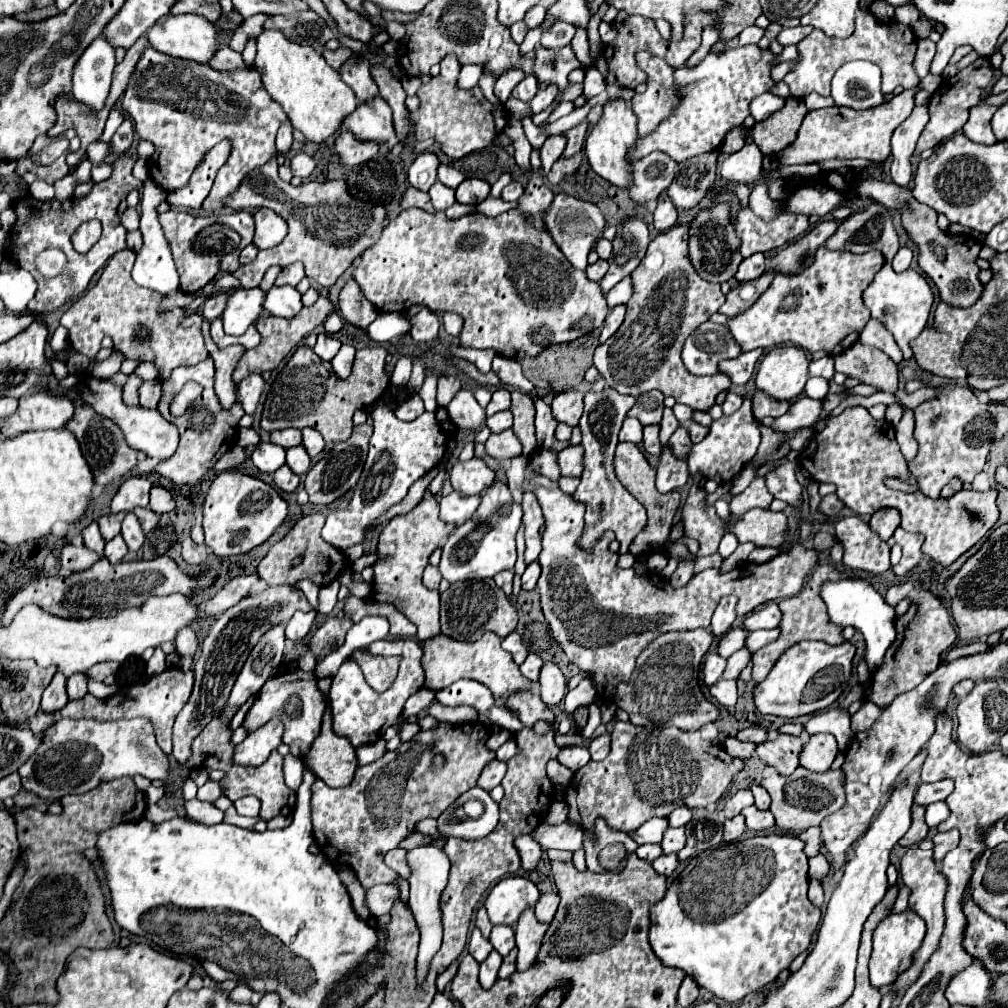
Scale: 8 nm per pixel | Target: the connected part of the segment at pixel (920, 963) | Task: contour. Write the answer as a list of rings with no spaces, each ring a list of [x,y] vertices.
[[[908,847],[908,851],[904,853],[902,861],[900,861],[900,879],[904,885],[908,885],[912,889],[912,897],[910,897],[910,909],[914,913],[918,913],[924,921],[926,921],[926,937],[922,941],[922,947],[914,953],[914,961],[910,965],[908,971],[904,971],[900,975],[900,979],[896,979],[896,983],[888,985],[890,991],[894,991],[898,997],[904,995],[904,991],[916,983],[916,979],[920,977],[920,971],[924,971],[924,965],[928,963],[928,959],[932,957],[932,951],[936,951],[936,947],[940,945],[940,935],[944,931],[944,895],[946,895],[946,879],[938,867],[938,863],[934,861],[932,851],[922,851],[920,847]]]

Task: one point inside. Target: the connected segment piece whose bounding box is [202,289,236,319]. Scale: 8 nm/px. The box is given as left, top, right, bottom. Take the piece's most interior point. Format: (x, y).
(213, 308)

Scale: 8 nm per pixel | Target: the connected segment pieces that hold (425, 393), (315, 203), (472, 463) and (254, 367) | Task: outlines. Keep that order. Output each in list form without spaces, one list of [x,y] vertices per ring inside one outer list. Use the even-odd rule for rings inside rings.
[[[430,373],[430,375],[426,377],[426,381],[424,381],[424,385],[422,385],[422,389],[420,389],[418,395],[420,395],[422,401],[424,401],[426,411],[434,413],[434,411],[438,409],[438,405],[436,405],[436,377],[434,377],[434,373]]]
[[[276,159],[252,171],[252,175],[244,179],[240,189],[232,195],[228,207],[232,209],[268,207],[282,215],[290,229],[288,237],[280,243],[280,247],[260,251],[252,263],[242,265],[240,269],[236,269],[236,273],[232,273],[240,281],[240,285],[248,289],[260,285],[268,267],[272,265],[288,267],[296,261],[304,263],[308,279],[316,281],[322,287],[332,287],[338,281],[338,277],[354,263],[354,259],[360,257],[364,249],[372,247],[374,239],[382,235],[386,223],[386,205],[384,203],[366,205],[364,201],[356,199],[350,193],[350,185],[344,179],[326,183],[310,181],[300,187],[294,187],[278,177]]]
[[[474,457],[466,463],[456,463],[450,469],[450,483],[454,491],[464,493],[464,495],[480,495],[484,493],[492,483],[494,483],[494,471],[488,469],[488,465]]]
[[[320,297],[314,305],[310,307],[304,307],[294,319],[282,319],[282,317],[272,317],[272,315],[262,315],[258,321],[256,321],[255,326],[258,331],[260,331],[261,341],[258,347],[254,349],[246,350],[245,354],[245,363],[242,363],[236,371],[236,377],[242,375],[250,375],[251,373],[264,373],[264,371],[272,371],[276,369],[282,359],[304,339],[308,337],[316,327],[324,325],[324,321],[328,319],[328,315],[334,311],[334,305],[332,301],[328,301],[326,297]],[[266,327],[266,329],[264,329]]]

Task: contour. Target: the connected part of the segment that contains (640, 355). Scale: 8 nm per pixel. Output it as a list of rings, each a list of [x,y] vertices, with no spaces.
[[[676,225],[654,237],[646,257],[632,273],[632,281],[634,295],[626,305],[626,319],[608,341],[596,347],[594,367],[618,393],[640,395],[658,389],[678,403],[708,411],[718,393],[730,389],[732,381],[728,381],[728,375],[696,377],[688,373],[680,359],[680,347],[700,323],[722,307],[726,297],[720,285],[700,279],[688,261],[688,225]]]

